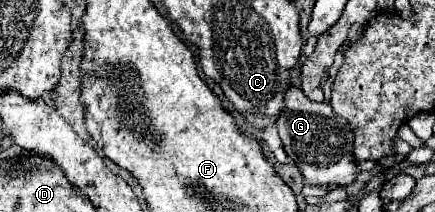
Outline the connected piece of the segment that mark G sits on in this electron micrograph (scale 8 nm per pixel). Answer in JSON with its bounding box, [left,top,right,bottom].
[276,85,356,185]

